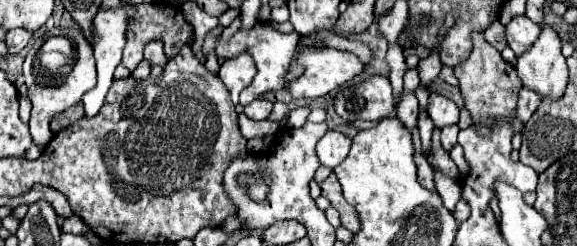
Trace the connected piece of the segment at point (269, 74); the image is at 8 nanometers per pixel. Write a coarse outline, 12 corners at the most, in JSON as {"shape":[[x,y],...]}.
{"shape":[[256,23],[216,41],[218,59],[244,51],[258,69],[240,93],[246,107],[284,89],[300,35]]}

